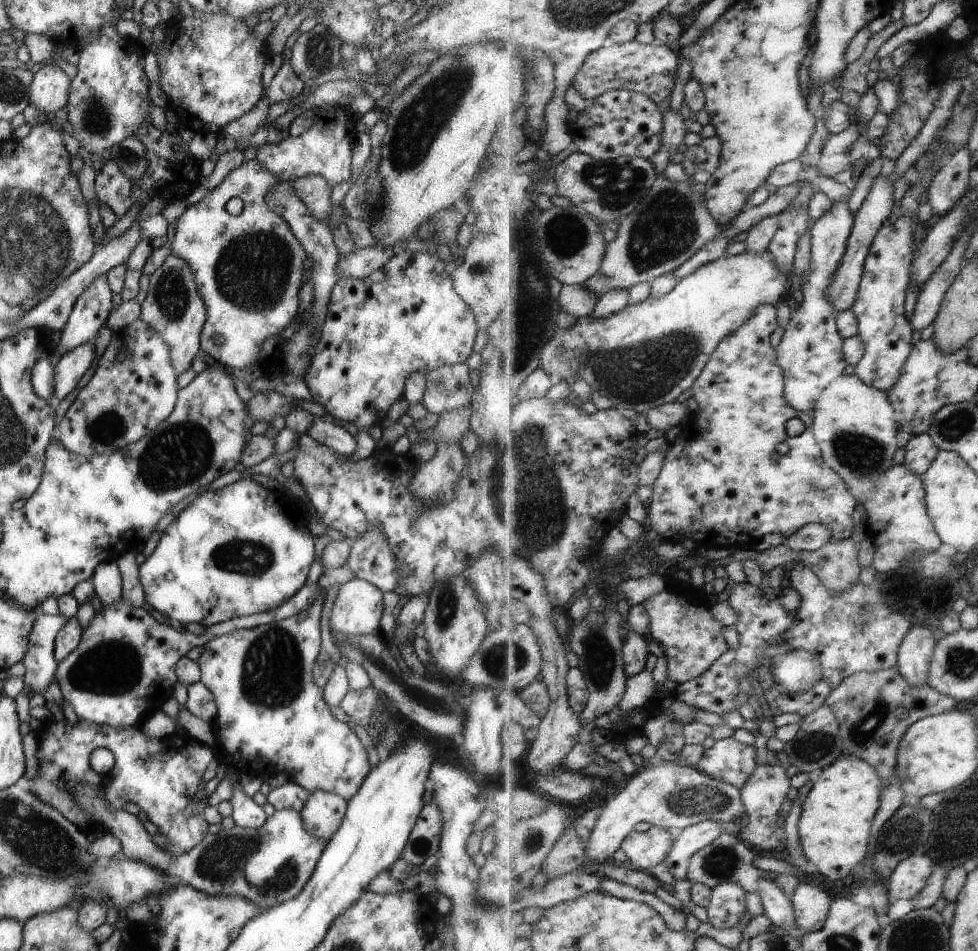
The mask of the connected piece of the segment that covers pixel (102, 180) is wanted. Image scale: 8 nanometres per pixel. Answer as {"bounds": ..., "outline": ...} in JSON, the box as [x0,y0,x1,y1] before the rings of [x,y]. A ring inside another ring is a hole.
{"bounds":[94,159,132,219],"outline":[[[113,159],[103,161],[94,177],[97,202],[107,204],[117,219],[121,218],[132,205],[131,182],[121,174]]]}

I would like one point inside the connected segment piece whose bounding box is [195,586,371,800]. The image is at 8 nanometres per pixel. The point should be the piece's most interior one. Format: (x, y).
(268, 709)

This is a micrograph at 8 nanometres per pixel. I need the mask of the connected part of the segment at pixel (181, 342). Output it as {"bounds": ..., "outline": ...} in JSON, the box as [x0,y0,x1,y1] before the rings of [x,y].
{"bounds":[138,254,205,376],"outline":[[[173,254],[167,255],[163,264],[148,276],[148,289],[140,304],[138,318],[163,338],[165,346],[169,348],[169,364],[175,376],[188,370],[191,361],[200,356],[199,334],[205,316],[205,304],[197,294],[193,272],[189,270],[188,262]]]}

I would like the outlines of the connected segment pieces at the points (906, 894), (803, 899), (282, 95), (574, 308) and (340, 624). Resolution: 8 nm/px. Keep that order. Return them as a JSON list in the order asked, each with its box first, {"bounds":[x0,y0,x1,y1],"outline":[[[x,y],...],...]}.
[{"bounds":[888,855,935,900],"outline":[[[913,855],[896,868],[888,880],[888,894],[899,900],[913,900],[927,886],[935,864],[929,856]]]},{"bounds":[792,882,832,933],"outline":[[[801,882],[794,890],[792,898],[796,923],[801,930],[812,933],[825,927],[832,902],[825,890]]]},{"bounds":[263,60,303,104],"outline":[[[282,60],[279,70],[270,80],[269,86],[263,90],[267,104],[280,103],[296,97],[303,91],[303,82],[293,74],[289,61]]]},{"bounds":[559,284,599,318],"outline":[[[562,284],[559,292],[561,310],[575,318],[585,318],[594,312],[599,297],[582,284]]]},{"bounds":[329,577,385,646],"outline":[[[353,577],[340,586],[329,619],[330,635],[335,646],[337,643],[346,643],[350,636],[377,633],[379,618],[385,607],[381,601],[382,593],[374,584],[359,577]]]}]

